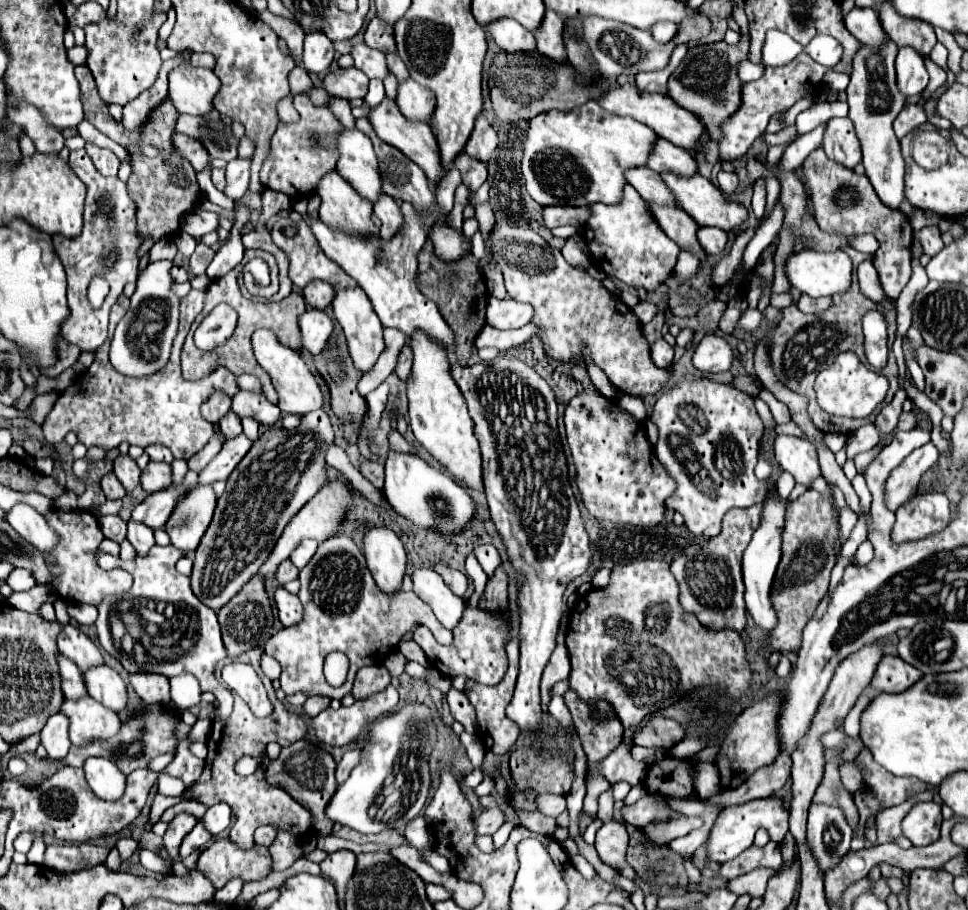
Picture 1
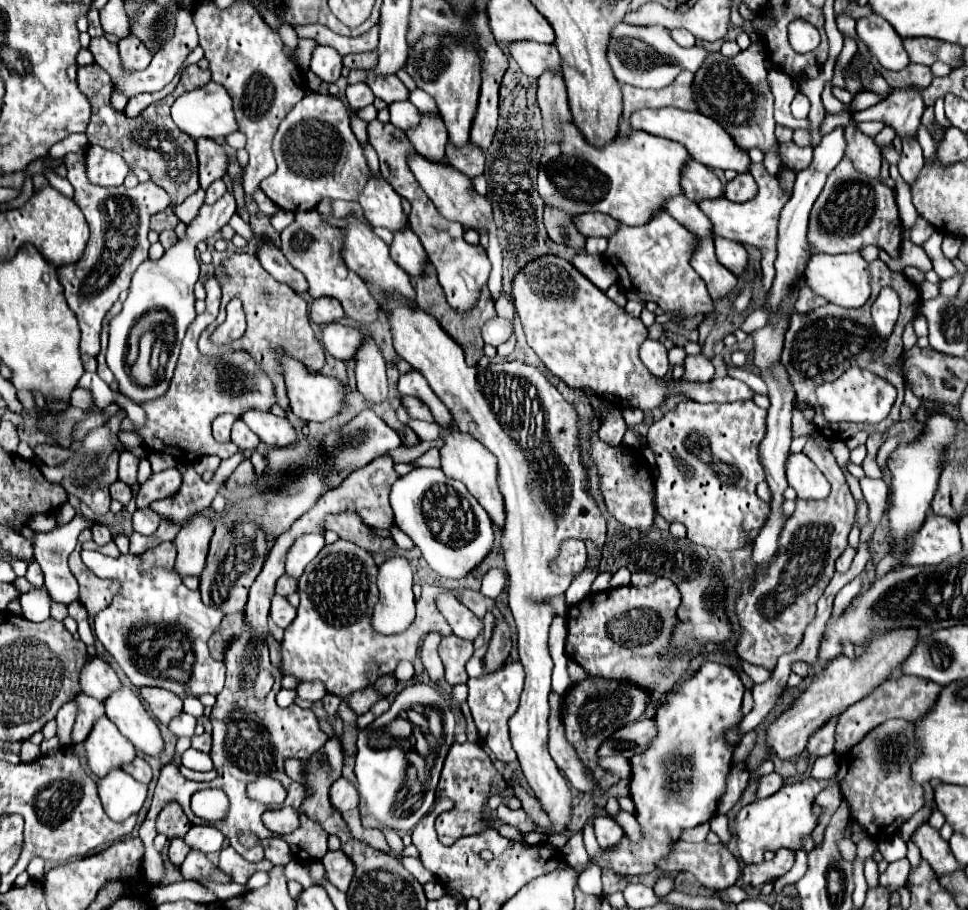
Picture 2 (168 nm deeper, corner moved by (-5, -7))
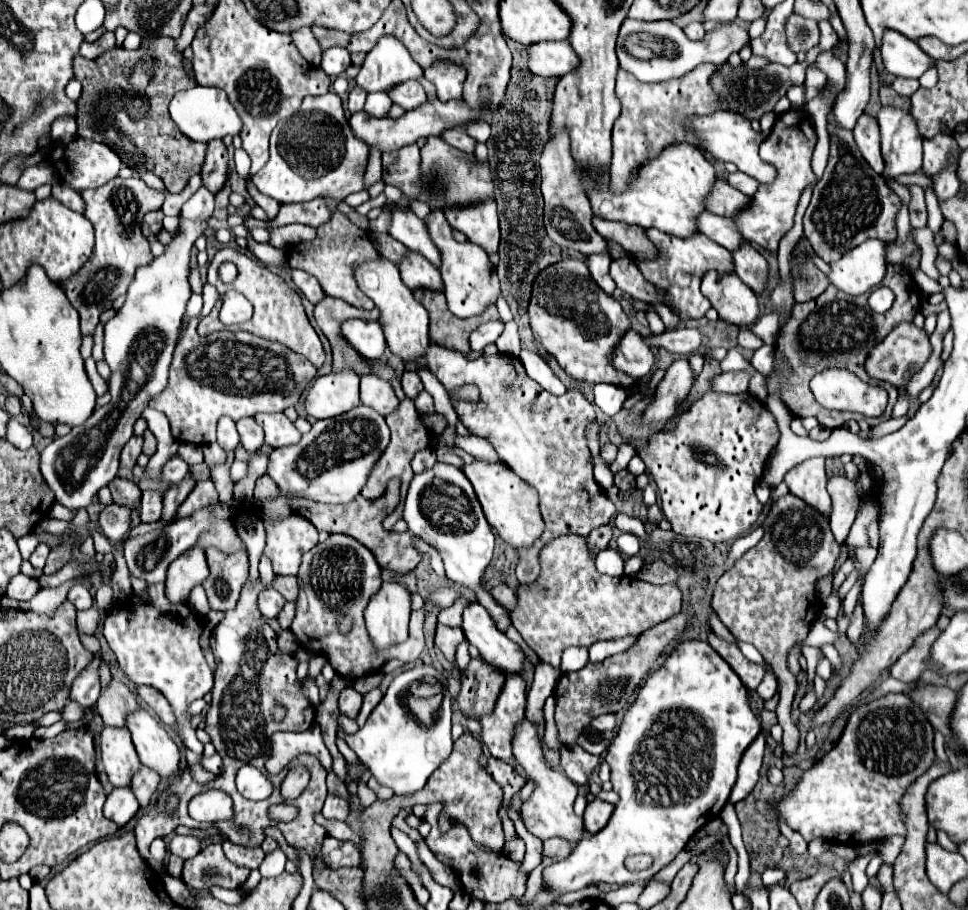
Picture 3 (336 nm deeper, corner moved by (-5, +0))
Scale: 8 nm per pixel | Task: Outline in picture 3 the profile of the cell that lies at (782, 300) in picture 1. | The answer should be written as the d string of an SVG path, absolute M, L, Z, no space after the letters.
M680 328L673 331L665 331L661 335L645 337L645 342L653 347L663 347L682 356L688 356L697 352L700 343L700 332L693 328Z

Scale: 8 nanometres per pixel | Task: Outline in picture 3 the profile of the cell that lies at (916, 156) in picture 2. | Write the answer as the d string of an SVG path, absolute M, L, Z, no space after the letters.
M901 204L901 208L899 208L899 214L897 214L897 232L899 232L899 238L897 238L897 240L901 240L901 244L907 240L907 234L909 234L909 230L911 230L911 224L909 224L907 206L905 206L905 204Z

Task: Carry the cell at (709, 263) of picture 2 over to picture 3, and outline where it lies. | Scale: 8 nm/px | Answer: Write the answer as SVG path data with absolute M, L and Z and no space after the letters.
M709 270L701 280L701 294L709 298L721 320L735 326L751 326L759 316L755 292L743 284L737 274L719 274Z

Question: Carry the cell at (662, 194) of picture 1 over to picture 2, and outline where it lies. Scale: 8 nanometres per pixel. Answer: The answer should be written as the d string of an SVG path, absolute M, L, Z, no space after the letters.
M685 195L667 201L665 209L673 219L677 219L691 233L695 233L699 237L713 237L713 225L709 221L709 217L699 209L697 203L689 201Z

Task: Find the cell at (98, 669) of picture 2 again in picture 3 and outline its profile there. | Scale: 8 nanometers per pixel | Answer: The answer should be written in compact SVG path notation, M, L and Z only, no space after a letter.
M111 680L107 686L101 688L101 696L97 700L97 712L107 726L125 726L125 716L135 710L137 698L133 692L117 680Z

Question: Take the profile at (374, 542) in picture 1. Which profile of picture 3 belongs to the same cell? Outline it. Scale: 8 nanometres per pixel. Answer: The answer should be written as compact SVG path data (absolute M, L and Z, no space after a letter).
M395 578L383 582L381 590L365 608L367 632L375 648L389 648L407 638L411 616L411 592Z

